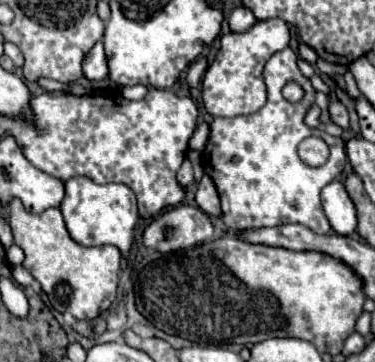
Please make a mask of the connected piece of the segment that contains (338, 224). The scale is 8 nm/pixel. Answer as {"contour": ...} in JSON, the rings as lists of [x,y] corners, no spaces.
{"contour":[[[333,180],[321,190],[321,200],[323,200],[323,210],[331,222],[331,228],[341,234],[349,236],[355,232],[357,218],[355,218],[355,206],[343,186],[341,180]]]}

